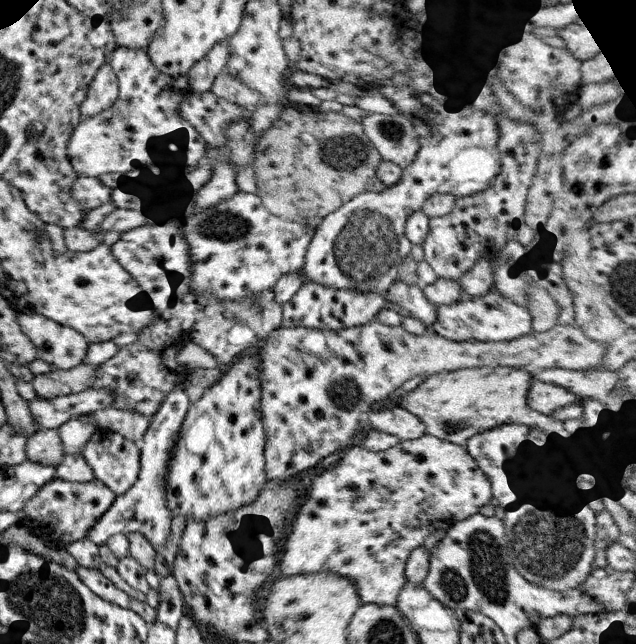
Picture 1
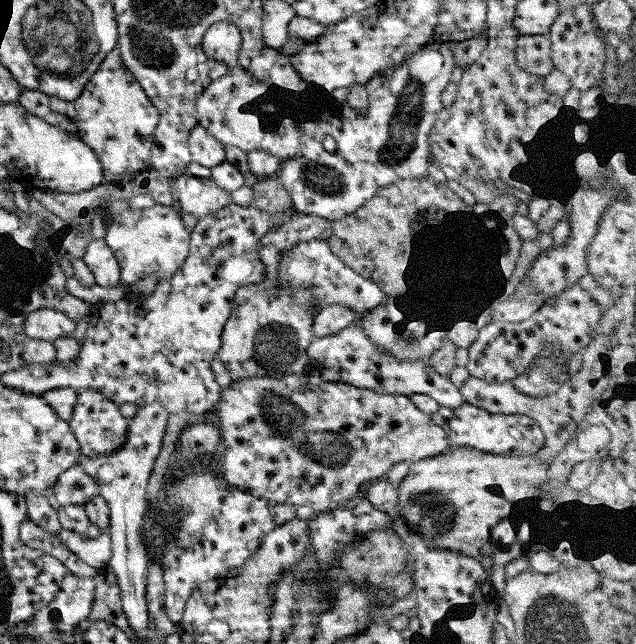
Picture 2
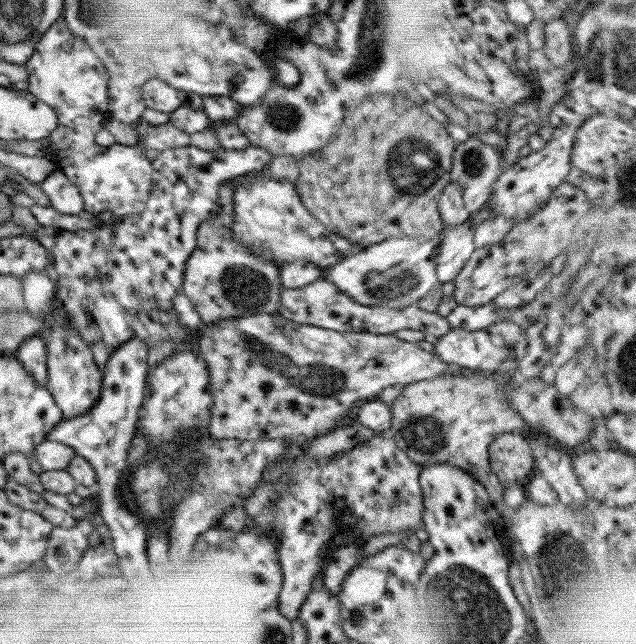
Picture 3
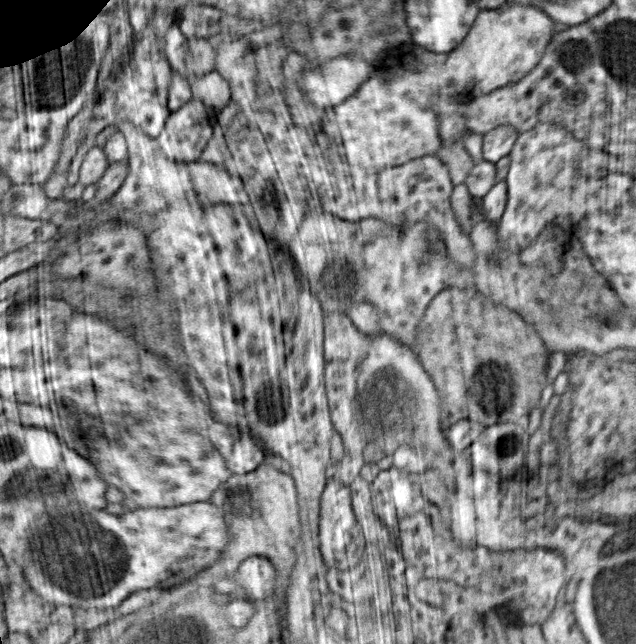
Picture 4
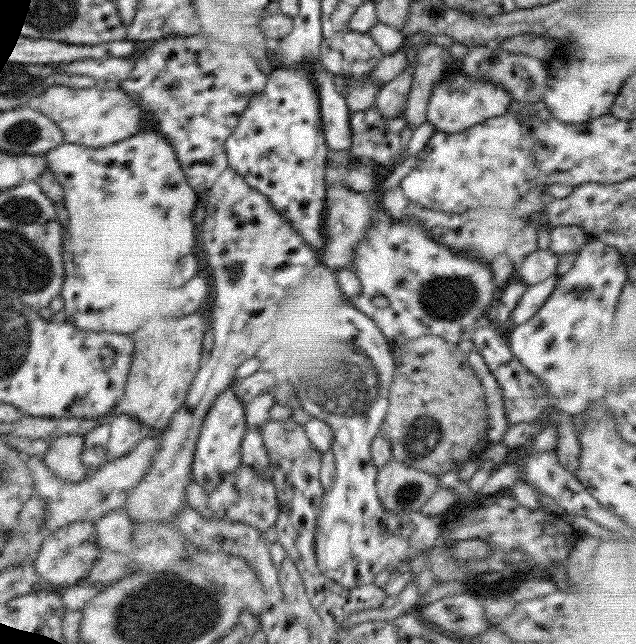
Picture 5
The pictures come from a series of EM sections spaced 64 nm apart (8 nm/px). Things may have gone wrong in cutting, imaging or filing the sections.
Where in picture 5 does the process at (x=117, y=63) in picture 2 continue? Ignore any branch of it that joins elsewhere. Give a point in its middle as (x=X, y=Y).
(x=492, y=164)

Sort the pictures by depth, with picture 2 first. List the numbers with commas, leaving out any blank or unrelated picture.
2, 3, 4, 1, 5

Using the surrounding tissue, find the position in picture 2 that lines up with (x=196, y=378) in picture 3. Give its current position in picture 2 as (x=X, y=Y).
(x=218, y=435)

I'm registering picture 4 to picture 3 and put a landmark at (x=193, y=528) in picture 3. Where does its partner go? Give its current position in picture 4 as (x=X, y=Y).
(x=68, y=295)

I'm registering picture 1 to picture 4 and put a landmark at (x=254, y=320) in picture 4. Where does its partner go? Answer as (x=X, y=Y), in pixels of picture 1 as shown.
(x=276, y=403)

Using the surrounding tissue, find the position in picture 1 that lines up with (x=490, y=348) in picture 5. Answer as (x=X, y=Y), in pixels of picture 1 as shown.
(x=225, y=168)

